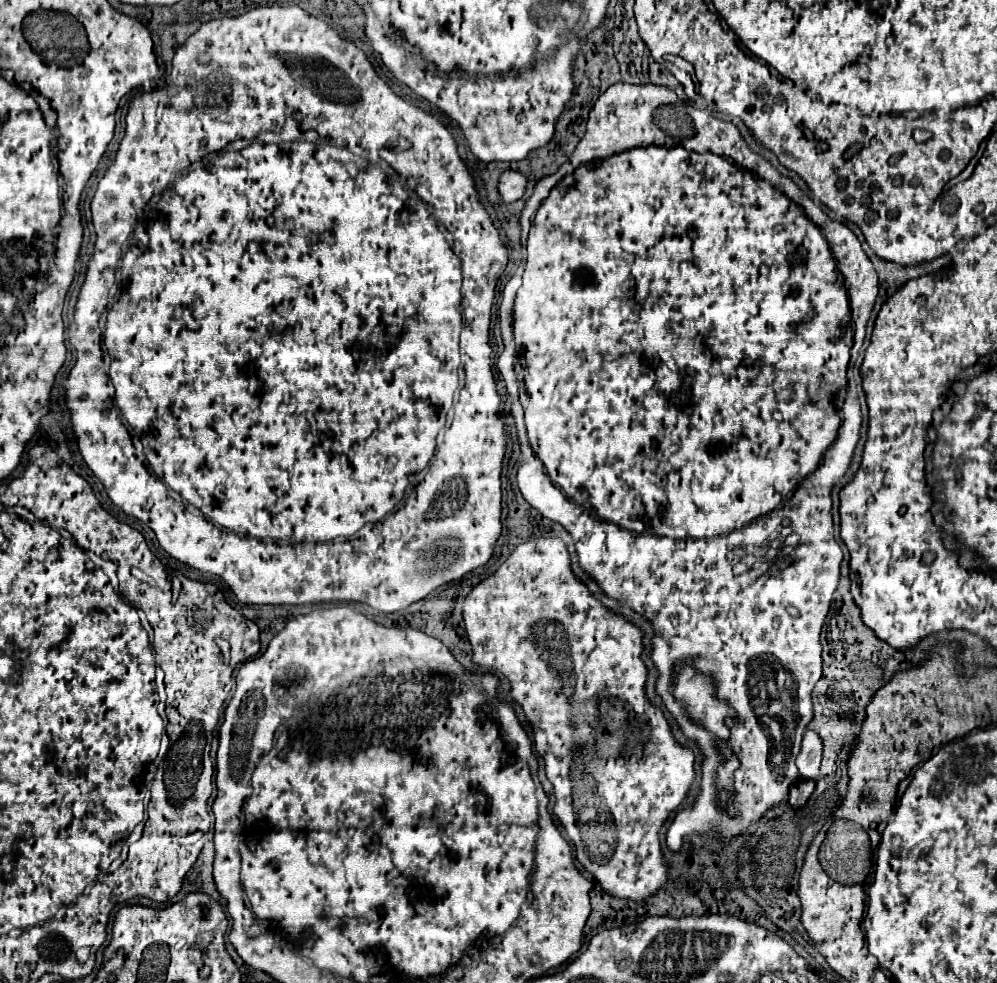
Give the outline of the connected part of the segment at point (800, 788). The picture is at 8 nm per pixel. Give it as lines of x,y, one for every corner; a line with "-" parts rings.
802,780
800,784
796,784
796,788
792,788
788,804
792,808
804,808
812,792
814,792
814,782
812,780

